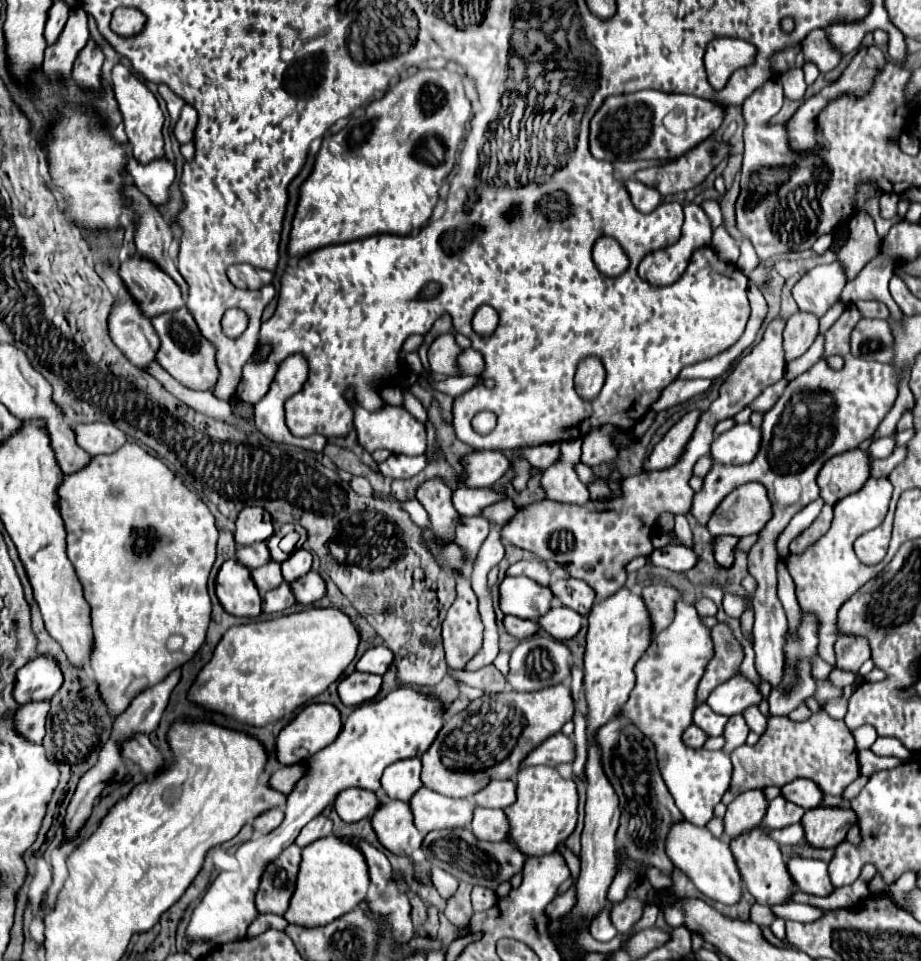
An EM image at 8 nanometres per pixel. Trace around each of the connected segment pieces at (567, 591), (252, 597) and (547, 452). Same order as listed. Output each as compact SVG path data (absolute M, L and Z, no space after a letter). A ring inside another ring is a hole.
M564 578L564 580L556 580L550 584L550 590L554 594L554 600L574 612L578 612L580 616L588 616L596 594L594 590L576 578Z
M236 560L222 564L216 576L216 596L226 612L232 616L254 618L262 612L262 598L246 566Z
M552 442L552 444L542 444L542 446L536 446L536 448L528 448L522 454L526 456L526 460L534 468L548 468L550 464L554 464L554 460L560 458L560 442Z

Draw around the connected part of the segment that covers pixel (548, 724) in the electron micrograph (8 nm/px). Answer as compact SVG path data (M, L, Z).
M552 686L550 690L538 690L538 692L498 692L498 694L482 694L480 698L472 700L468 708L462 712L450 716L442 730L438 732L438 738L432 742L432 746L422 756L422 782L426 788L446 794L450 798L468 798L474 796L478 790L486 788L492 780L510 780L522 766L522 760L540 746L546 738L560 732L560 728L572 720L574 714L574 702L568 694L566 686Z

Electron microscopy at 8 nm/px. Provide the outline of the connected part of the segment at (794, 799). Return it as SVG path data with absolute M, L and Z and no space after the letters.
M796 778L794 782L782 786L782 798L804 810L816 808L822 802L822 796L824 794L818 790L818 786L806 778Z

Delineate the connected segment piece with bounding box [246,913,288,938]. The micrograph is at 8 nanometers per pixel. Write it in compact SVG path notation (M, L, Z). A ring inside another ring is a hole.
M260 914L254 922L249 926L246 937L252 938L258 936L262 930L268 930L268 928L278 928L278 930L284 930L288 924L286 924L286 918L284 916L276 916L276 914Z

